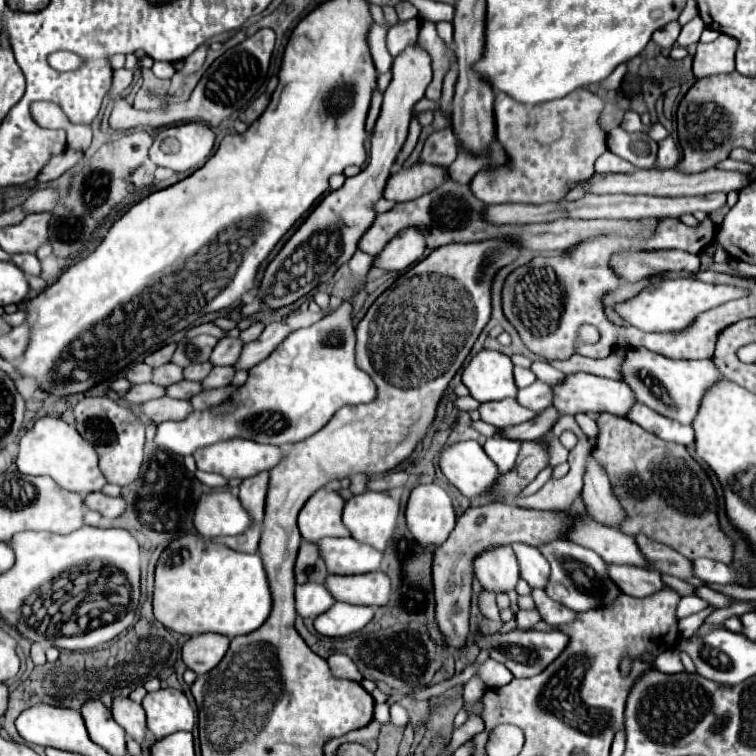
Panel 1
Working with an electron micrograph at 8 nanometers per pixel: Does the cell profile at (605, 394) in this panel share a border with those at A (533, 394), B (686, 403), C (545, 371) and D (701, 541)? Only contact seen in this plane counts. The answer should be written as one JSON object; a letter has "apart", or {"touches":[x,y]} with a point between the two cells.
{"A":{"touches":[552,395]},"B":{"touches":[630,387]},"C":{"touches":[561,383]},"D":{"touches":[613,414]}}

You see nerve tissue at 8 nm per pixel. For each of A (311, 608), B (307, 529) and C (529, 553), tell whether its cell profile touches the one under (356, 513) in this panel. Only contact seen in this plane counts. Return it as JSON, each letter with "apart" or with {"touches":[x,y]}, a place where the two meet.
{"A":"apart","B":{"touches":[343,521]},"C":"apart"}

